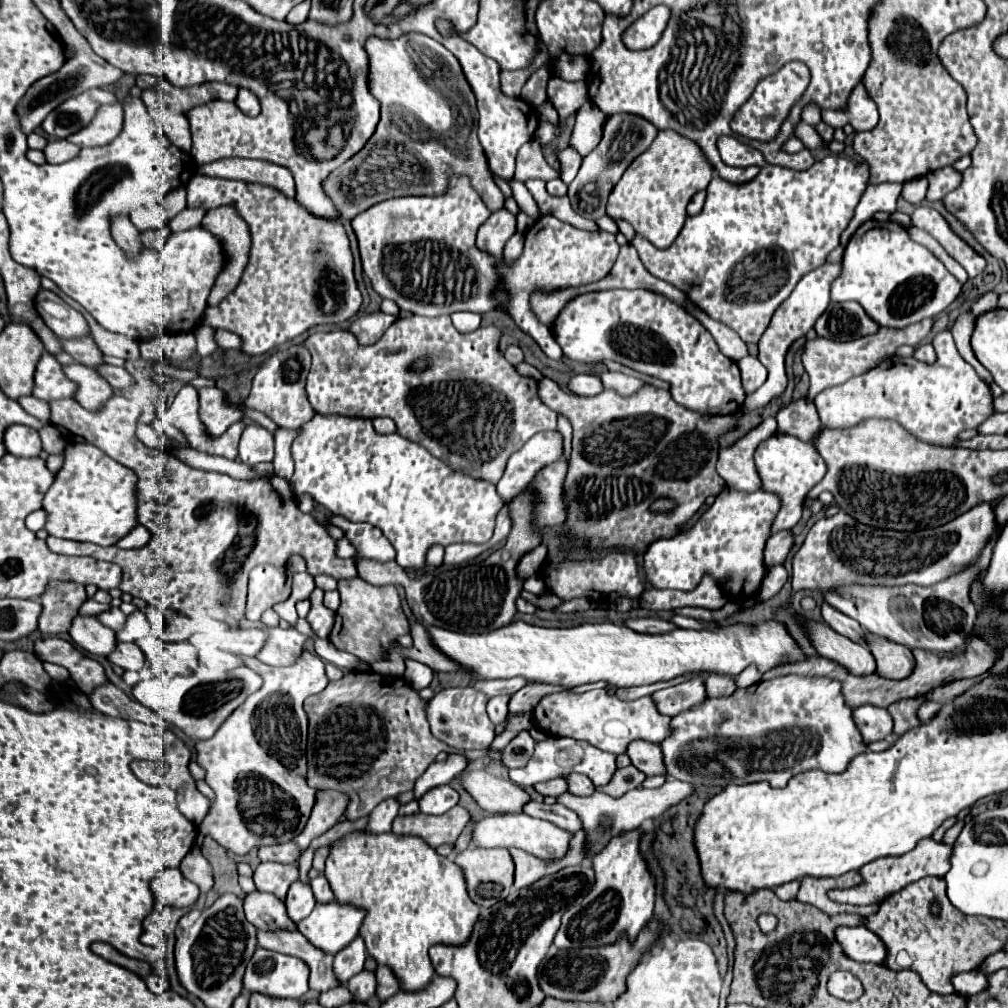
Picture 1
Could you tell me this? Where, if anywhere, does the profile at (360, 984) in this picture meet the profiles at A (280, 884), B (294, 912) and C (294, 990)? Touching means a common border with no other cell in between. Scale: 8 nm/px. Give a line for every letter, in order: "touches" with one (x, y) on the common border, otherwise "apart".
A: apart
B: apart
C: apart

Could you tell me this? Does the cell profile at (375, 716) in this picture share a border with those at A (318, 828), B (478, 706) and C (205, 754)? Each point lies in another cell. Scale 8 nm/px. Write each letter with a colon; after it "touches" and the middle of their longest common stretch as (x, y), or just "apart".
A: touches (339, 790)
B: touches (442, 740)
C: touches (307, 735)

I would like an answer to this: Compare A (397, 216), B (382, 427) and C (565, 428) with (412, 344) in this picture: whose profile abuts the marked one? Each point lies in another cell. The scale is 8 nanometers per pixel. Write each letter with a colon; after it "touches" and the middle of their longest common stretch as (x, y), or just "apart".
A: touches (430, 316)
B: touches (389, 418)
C: touches (557, 422)

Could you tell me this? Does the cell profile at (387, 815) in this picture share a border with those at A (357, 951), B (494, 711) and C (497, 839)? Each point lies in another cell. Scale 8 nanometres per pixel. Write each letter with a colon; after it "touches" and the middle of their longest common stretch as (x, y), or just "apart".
A: apart
B: apart
C: apart

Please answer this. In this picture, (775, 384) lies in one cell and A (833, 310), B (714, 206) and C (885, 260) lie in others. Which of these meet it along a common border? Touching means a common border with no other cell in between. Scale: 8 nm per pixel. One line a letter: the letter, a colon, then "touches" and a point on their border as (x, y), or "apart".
A: touches (821, 314)
B: touches (787, 297)
C: touches (835, 280)

